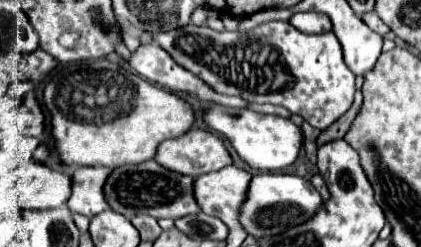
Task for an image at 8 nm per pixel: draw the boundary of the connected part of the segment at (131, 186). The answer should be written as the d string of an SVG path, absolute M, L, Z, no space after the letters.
M155 160L115 168L103 186L103 194L109 208L113 212L123 214L127 220L131 220L137 214L175 220L175 218L183 218L187 214L199 212L199 206L193 198L193 178L165 170Z

